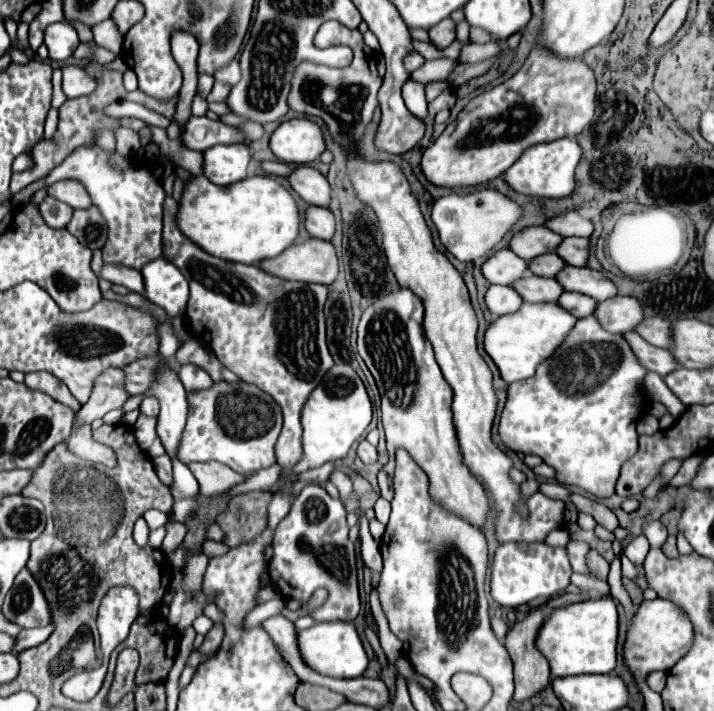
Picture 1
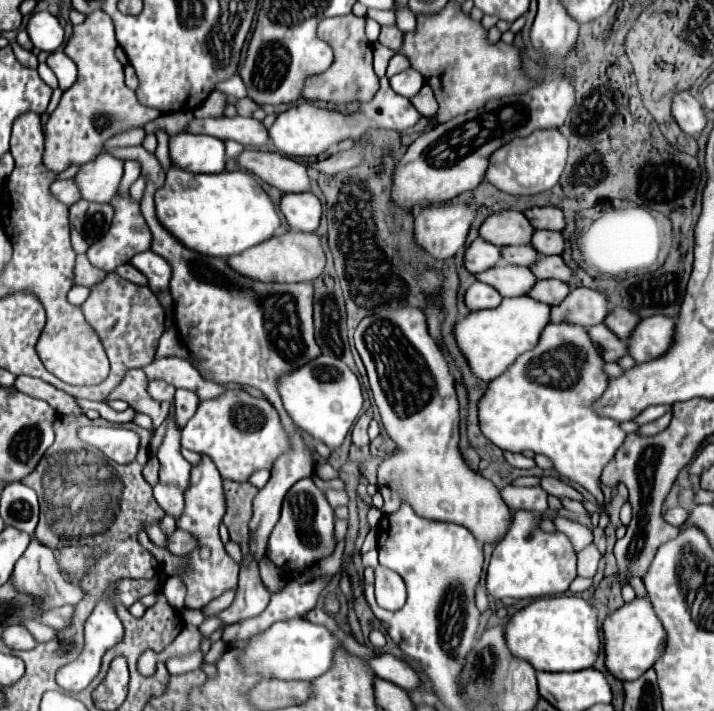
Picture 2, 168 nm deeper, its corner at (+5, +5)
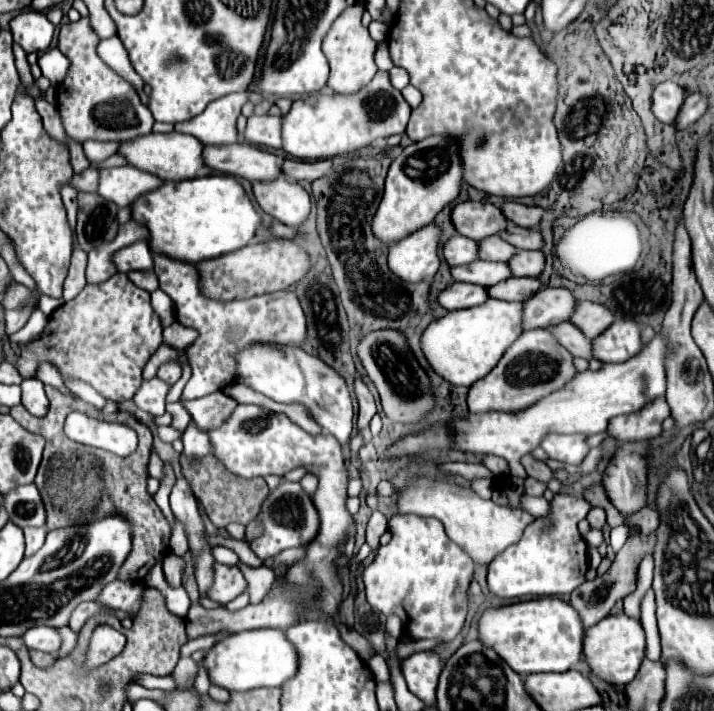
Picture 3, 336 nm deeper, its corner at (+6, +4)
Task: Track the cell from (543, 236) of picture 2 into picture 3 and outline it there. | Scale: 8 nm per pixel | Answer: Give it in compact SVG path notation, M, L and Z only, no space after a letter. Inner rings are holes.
M510 224L510 228L502 232L502 238L518 250L542 250L544 246L544 238L536 228L520 228L516 224Z

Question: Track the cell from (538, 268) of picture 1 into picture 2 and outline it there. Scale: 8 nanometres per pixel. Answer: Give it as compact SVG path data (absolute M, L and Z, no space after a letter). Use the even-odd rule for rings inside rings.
M519 245L519 247L503 247L501 249L501 257L505 263L511 263L511 265L523 265L523 267L529 267L531 263L535 263L537 259L537 251L529 245Z

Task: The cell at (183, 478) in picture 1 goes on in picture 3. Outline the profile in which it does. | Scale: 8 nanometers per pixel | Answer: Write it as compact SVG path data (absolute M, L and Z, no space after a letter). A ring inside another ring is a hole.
M174 518L174 526L172 526L172 538L170 538L170 552L176 556L182 556L182 552L188 550L188 538L186 538L186 528L180 520Z

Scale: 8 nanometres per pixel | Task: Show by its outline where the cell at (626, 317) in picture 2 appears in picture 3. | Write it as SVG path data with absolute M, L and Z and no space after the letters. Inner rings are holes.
M582 302L582 308L578 308L578 316L574 316L572 322L576 322L582 332L586 332L586 336L590 336L592 340L598 338L612 322L616 320L614 312L608 310L602 304L594 304L594 302Z

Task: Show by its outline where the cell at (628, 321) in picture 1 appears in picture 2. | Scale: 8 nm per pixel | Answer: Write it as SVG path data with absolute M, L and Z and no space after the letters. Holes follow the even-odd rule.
M575 287L569 291L567 299L559 307L551 307L549 321L591 327L591 325L603 323L609 309L611 307L603 293L587 289L587 287Z

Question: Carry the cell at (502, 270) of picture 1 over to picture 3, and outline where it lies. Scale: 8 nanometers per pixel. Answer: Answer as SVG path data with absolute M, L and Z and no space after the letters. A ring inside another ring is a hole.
M456 234L444 244L444 258L450 266L464 266L480 260L478 256L478 242L466 236Z

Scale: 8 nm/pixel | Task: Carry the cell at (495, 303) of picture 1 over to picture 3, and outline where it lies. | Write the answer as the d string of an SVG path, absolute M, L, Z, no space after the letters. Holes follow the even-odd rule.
M456 282L452 286L448 286L438 302L446 308L446 310L464 310L464 308L472 308L472 306L480 306L488 300L488 290L482 286L474 286L474 284L464 284L464 282Z

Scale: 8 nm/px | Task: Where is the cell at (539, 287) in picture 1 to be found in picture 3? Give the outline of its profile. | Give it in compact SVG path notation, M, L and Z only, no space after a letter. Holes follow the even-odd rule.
M476 260L474 264L466 264L462 268L452 268L452 276L456 278L456 282L470 282L470 284L480 284L480 286L490 288L494 284L500 284L500 282L512 278L512 272L510 272L508 264Z

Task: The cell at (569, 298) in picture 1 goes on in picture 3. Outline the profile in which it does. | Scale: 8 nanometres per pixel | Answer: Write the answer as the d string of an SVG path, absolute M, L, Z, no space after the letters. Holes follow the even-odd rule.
M512 278L512 280L504 280L504 284L496 284L496 288L490 288L490 298L498 298L498 300L518 300L518 302L526 302L530 300L538 290L542 290L542 282L538 278Z

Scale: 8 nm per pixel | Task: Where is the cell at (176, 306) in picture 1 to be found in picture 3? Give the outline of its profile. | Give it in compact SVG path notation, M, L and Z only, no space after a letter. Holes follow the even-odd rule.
M132 244L130 248L124 248L118 256L114 256L114 264L118 264L118 272L154 268L148 244Z

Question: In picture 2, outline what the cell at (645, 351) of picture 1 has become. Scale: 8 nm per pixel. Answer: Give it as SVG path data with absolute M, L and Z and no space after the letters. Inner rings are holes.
M603 323L589 327L587 333L591 335L591 339L595 339L595 343L599 343L599 349L603 351L605 361L615 361L615 359L627 355L627 343L617 339L607 327L603 327Z

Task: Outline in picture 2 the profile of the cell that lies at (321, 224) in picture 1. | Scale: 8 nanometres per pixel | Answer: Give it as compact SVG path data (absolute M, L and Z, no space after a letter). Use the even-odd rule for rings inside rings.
M311 191L283 193L279 209L295 231L315 231L319 227L321 201Z

